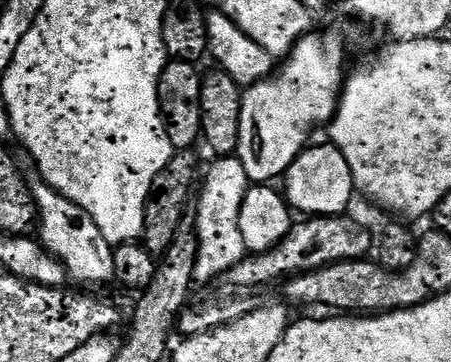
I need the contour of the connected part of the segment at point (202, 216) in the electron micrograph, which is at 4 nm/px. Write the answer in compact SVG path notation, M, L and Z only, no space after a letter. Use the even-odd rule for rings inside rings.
M222 156L210 166L210 171L205 171L202 186L202 199L196 209L196 221L198 224L198 259L194 277L199 283L210 282L213 278L221 279L234 265L245 258L248 254L244 244L244 236L240 236L240 207L244 204L244 196L252 183L249 176L244 172L244 164L236 156Z

